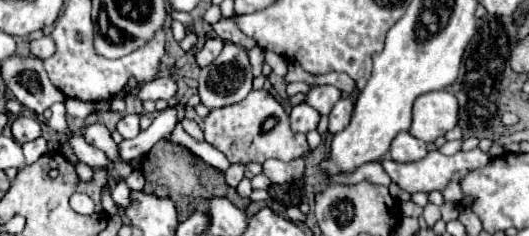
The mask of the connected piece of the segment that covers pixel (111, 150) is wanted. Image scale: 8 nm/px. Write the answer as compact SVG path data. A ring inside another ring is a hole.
M95 123L95 125L85 127L83 137L85 137L85 141L87 141L89 145L101 149L111 161L121 161L121 159L119 159L119 153L117 153L117 143L111 139L111 133L107 131L105 125Z

